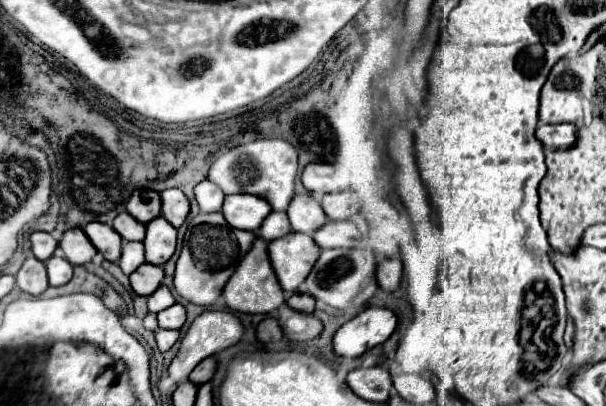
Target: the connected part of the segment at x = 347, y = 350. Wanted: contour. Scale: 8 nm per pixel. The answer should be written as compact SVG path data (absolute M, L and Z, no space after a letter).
M370 306L348 320L334 336L334 350L340 356L356 358L368 348L388 340L396 328L396 314L388 308Z

